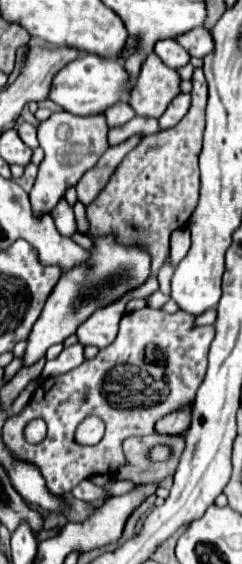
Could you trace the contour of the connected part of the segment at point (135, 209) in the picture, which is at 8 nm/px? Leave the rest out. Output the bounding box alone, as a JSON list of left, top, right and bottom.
[86,68,208,276]

